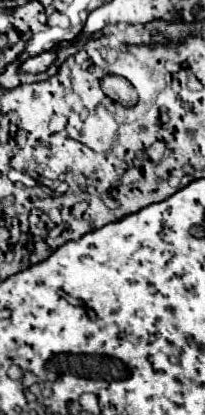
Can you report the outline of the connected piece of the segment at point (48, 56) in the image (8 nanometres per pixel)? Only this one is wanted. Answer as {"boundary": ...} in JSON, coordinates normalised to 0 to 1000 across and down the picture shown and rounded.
{"boundary":[[[244,120],[244,125],[215,125],[215,130],[185,130],[166,140],[137,140],[117,154],[107,154],[107,169],[117,173],[215,173],[254,149],[273,145],[273,120]]]}

